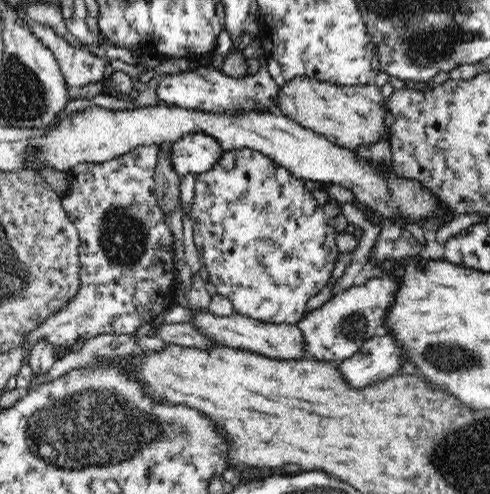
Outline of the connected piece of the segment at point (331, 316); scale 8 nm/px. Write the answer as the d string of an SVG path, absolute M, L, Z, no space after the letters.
M392 274L370 278L363 285L353 285L345 291L337 292L323 306L309 311L296 324L306 339L306 354L315 361L331 362L338 365L345 358L354 355L370 338L385 328L386 310L393 304L400 282Z

